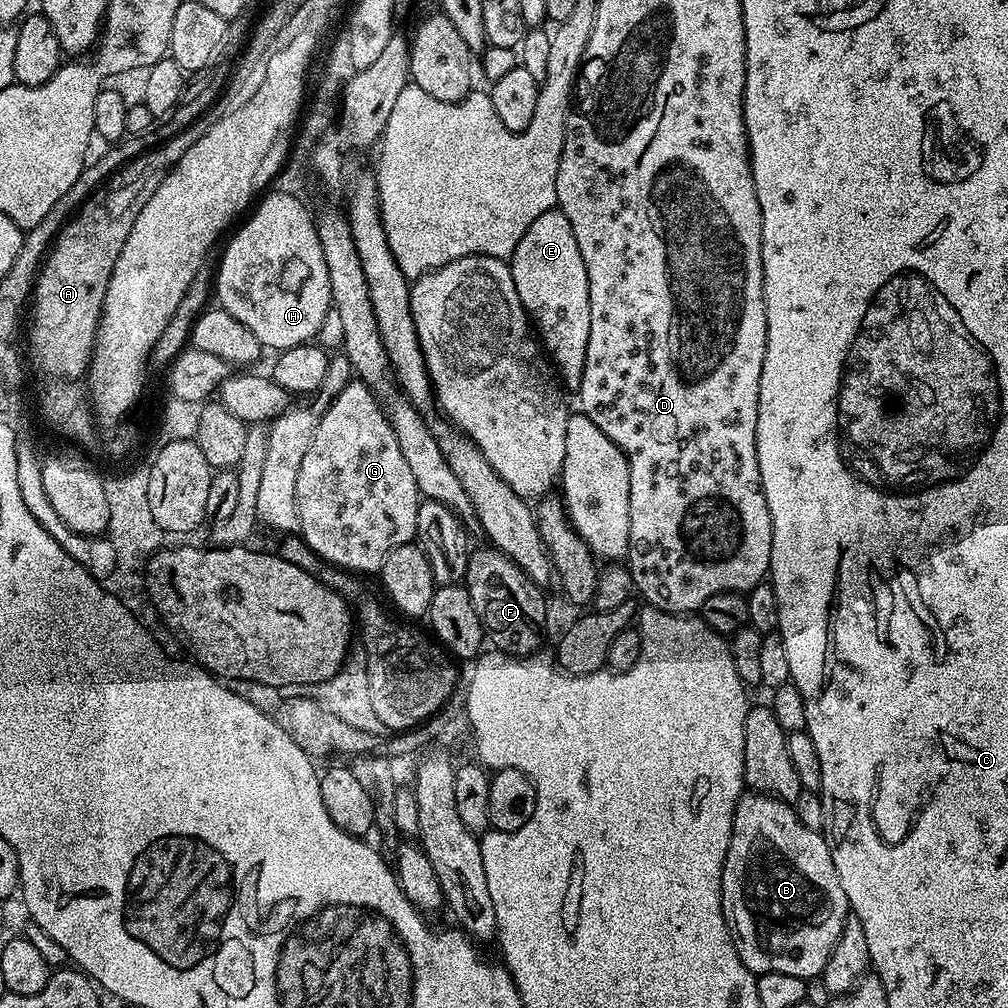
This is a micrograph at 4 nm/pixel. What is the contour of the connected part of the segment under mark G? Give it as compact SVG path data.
M353 379L332 400L332 405L320 413L318 430L310 438L310 446L302 458L302 470L298 470L296 487L299 535L310 550L317 553L327 565L347 572L379 573L384 559L403 544L416 539L416 519L422 503L422 495L410 471L405 455L399 449L391 422L381 401L360 379Z

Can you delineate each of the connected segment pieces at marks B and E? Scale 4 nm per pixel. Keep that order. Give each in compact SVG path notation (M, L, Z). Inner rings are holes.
M759 794L741 795L736 804L730 846L722 866L720 897L738 958L753 974L794 974L794 978L806 981L819 977L850 915L846 890L842 890L838 870L834 870L827 839L810 826L802 826L793 805Z
M559 207L534 218L534 222L530 222L530 230L522 234L510 257L510 267L514 290L518 290L524 311L534 321L539 343L550 353L559 379L565 385L579 385L590 342L590 282L570 218L566 218Z

